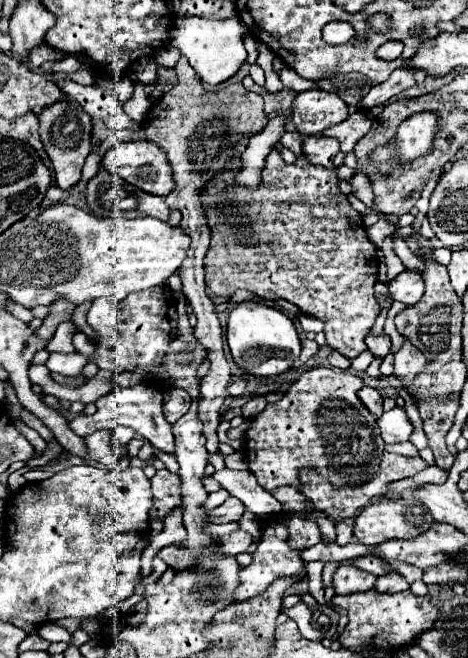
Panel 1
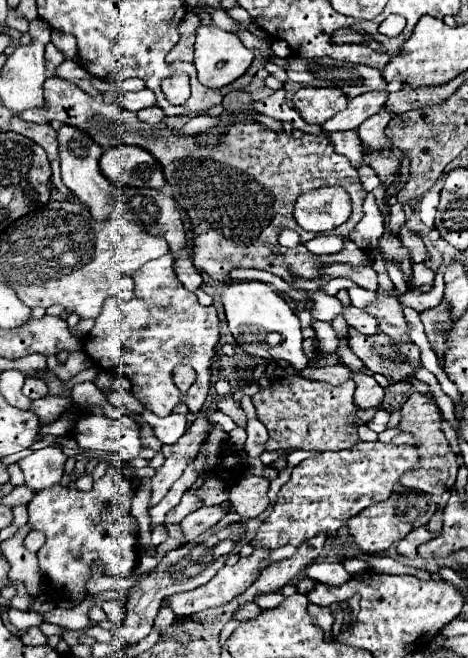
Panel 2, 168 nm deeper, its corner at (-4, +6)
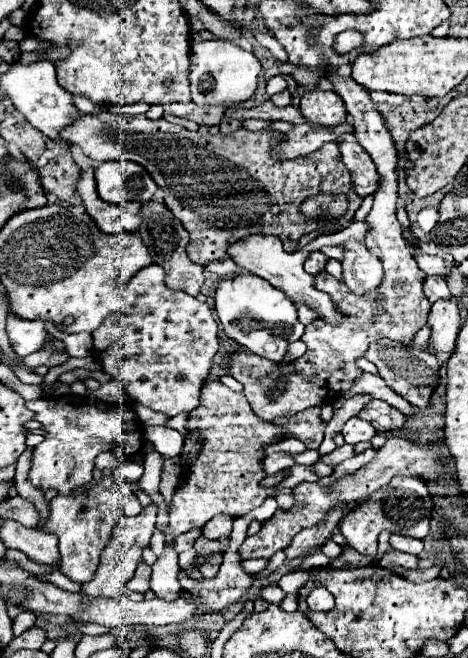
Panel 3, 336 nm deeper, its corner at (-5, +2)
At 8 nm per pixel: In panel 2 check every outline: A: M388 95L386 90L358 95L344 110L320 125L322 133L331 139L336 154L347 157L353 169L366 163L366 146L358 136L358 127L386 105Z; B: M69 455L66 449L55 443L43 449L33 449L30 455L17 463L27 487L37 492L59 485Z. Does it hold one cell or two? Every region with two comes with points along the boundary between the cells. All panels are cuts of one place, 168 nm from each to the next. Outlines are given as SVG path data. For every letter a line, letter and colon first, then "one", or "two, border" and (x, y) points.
A: two, border (357, 131), (351, 129), (339, 130), (328, 135)
B: one

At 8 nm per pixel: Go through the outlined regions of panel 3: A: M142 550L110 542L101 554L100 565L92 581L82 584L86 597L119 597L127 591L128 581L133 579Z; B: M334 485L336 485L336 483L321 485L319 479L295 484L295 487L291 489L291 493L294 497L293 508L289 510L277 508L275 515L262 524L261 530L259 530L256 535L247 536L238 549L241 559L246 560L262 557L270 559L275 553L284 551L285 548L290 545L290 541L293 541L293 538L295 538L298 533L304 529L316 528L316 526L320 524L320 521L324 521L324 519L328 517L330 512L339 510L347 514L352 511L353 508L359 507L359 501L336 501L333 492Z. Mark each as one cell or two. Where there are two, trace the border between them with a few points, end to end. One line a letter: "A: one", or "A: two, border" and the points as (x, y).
A: one
B: one

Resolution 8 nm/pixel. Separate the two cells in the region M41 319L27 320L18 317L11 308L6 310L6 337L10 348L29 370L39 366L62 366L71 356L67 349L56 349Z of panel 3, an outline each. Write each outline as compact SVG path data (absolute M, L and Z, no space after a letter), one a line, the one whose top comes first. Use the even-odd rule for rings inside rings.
M11 308L6 310L6 337L9 338L10 348L23 359L35 350L41 349L46 340L51 340L41 319L27 320L18 317Z
M46 340L42 344L41 349L35 350L30 355L26 355L21 359L21 363L29 370L34 370L39 366L46 366L48 368L62 366L69 359L71 359L71 356L68 354L67 349L56 349L52 345L51 340Z

